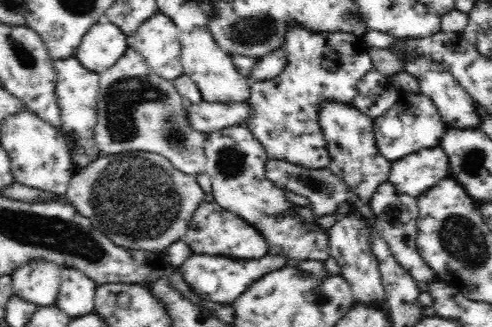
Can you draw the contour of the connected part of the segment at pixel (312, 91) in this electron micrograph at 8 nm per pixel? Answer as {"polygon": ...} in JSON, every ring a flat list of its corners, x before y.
{"polygon":[[300,26,290,28,286,32,283,45,283,50,287,53,287,66,272,81,259,82,257,79,250,79,250,115,238,124,246,126,254,134,272,159,285,159,312,169,329,167,330,156,319,120,319,111,324,103,348,106,354,104,354,99,358,97,357,83,365,73,373,69,369,47,364,39,346,32,319,34]]}

